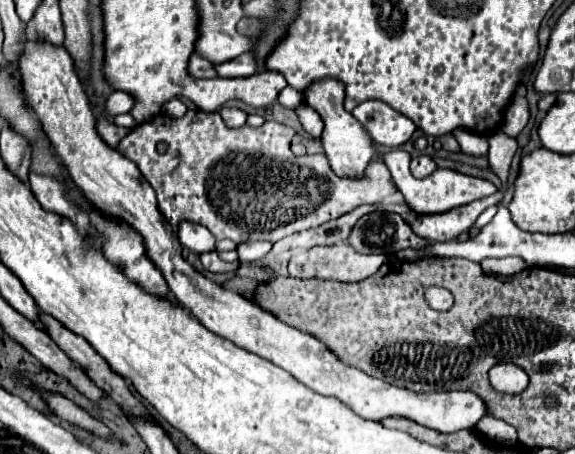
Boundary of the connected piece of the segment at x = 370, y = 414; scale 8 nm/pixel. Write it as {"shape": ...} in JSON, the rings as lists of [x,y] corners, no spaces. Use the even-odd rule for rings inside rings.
{"shape":[[[24,41],[24,51],[18,59],[18,67],[24,81],[24,93],[32,111],[38,115],[44,133],[48,135],[56,155],[64,163],[68,175],[82,189],[82,193],[98,205],[108,217],[118,217],[128,221],[144,237],[144,247],[148,257],[164,273],[166,283],[180,305],[192,311],[192,315],[212,333],[232,341],[234,345],[272,361],[274,365],[288,371],[308,389],[320,395],[336,397],[348,405],[356,415],[372,421],[382,421],[386,417],[404,417],[440,433],[454,433],[460,429],[472,429],[474,423],[486,415],[486,405],[476,393],[468,391],[448,391],[448,393],[414,393],[408,389],[392,387],[380,379],[368,377],[358,369],[342,365],[324,343],[316,341],[308,333],[300,333],[290,325],[276,321],[268,311],[260,309],[256,303],[244,299],[242,295],[220,287],[218,283],[206,279],[202,273],[194,271],[188,261],[182,259],[182,247],[178,237],[168,229],[168,223],[160,217],[156,209],[156,193],[144,181],[142,173],[132,161],[116,153],[110,145],[102,141],[96,131],[96,117],[90,99],[80,83],[74,67],[74,59],[64,47],[56,47],[48,41]]]}

